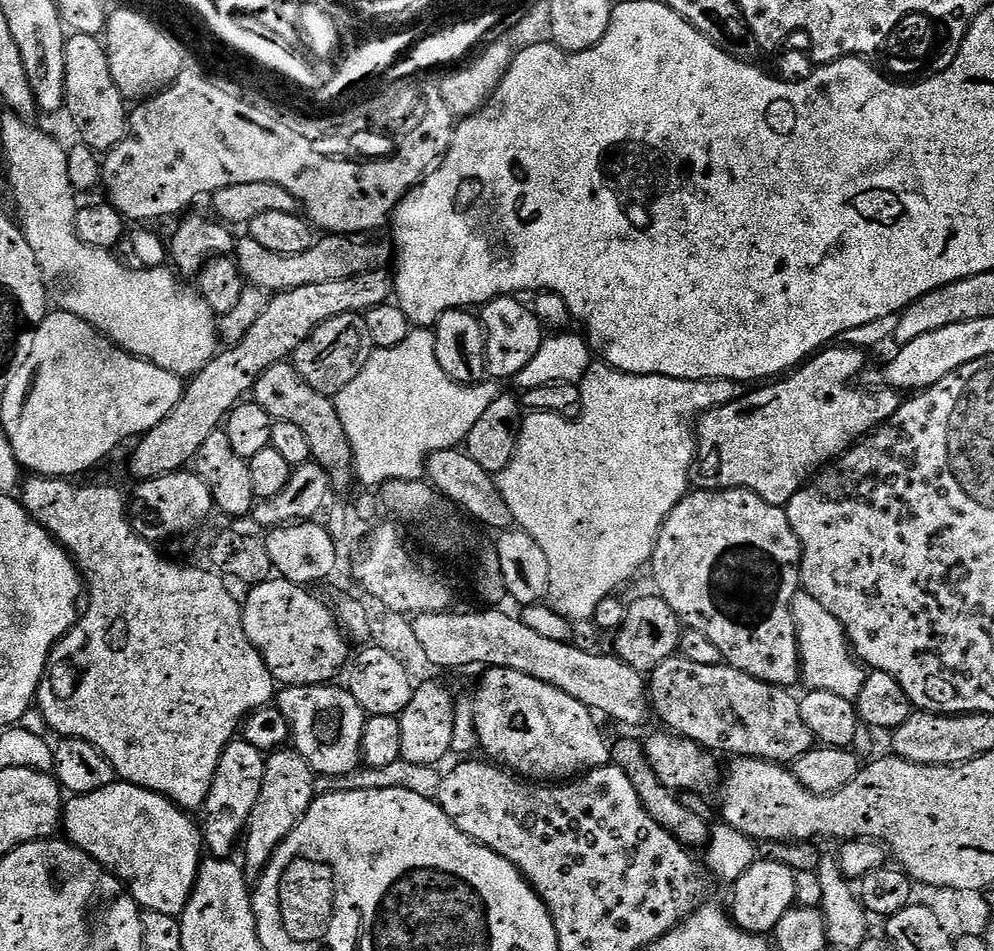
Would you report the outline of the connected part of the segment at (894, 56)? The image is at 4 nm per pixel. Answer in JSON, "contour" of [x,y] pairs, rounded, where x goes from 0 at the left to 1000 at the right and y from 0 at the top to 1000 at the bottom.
{"contour":[[[937,19],[908,21],[879,57],[880,66],[886,76],[897,82],[908,82],[913,86],[938,84],[951,76],[964,61],[968,34],[962,29],[965,28],[959,27],[953,21]]]}

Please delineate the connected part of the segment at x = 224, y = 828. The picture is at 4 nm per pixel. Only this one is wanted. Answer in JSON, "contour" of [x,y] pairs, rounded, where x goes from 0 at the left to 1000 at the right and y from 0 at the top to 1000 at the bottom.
{"contour":[[[238,776],[227,784],[215,816],[207,855],[209,859],[203,862],[203,883],[214,901],[229,902],[233,895],[238,895],[243,880],[249,870],[249,861],[254,858],[256,848],[260,844],[260,837],[264,835],[268,805],[267,792],[260,789],[260,784],[252,784],[244,776]]]}

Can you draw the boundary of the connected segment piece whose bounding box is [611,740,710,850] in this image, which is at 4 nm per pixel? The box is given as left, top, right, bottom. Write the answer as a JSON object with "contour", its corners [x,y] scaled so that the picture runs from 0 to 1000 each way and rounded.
{"contour":[[[624,778],[621,782],[615,783],[615,802],[619,807],[624,808],[630,814],[630,818],[634,818],[634,826],[638,826],[638,831],[642,831],[642,839],[646,843],[646,848],[654,856],[654,860],[658,860],[658,864],[662,864],[662,869],[666,869],[675,877],[681,885],[688,889],[693,894],[707,893],[711,889],[714,878],[714,866],[711,866],[702,855],[696,850],[691,850],[685,839],[679,832],[672,830],[666,824],[658,809],[651,800],[649,783],[643,778]]]}

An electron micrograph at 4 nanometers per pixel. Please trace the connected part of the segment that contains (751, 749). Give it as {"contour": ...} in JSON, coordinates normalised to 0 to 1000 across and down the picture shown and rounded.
{"contour":[[[681,688],[670,692],[666,700],[654,708],[651,722],[659,756],[664,756],[669,761],[669,767],[696,778],[714,792],[733,791],[733,796],[736,797],[759,797],[773,799],[777,803],[797,805],[803,797],[807,797],[807,793],[822,785],[823,779],[819,772],[815,772],[814,764],[807,756],[805,737],[800,727],[784,723],[775,717],[767,717],[746,705],[737,702],[731,696],[710,700],[703,696],[694,696],[689,690]]]}

